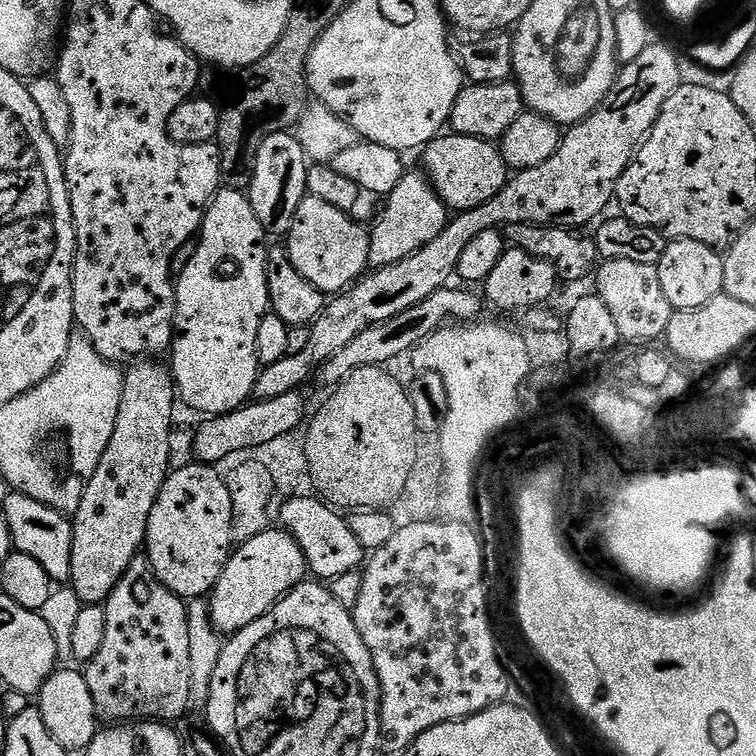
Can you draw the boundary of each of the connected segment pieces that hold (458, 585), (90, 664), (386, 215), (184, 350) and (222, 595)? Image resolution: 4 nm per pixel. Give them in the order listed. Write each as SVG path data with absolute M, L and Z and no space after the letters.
M352 510L347 513L346 519L348 521L348 525L350 526L350 530L354 530L354 538L358 538L358 542L361 546L363 546L365 553L371 554L367 557L366 563L362 568L364 577L362 578L362 590L358 590L358 602L352 609L350 609L350 611L354 626L358 628L358 634L362 636L362 642L366 644L366 650L370 652L370 658L374 664L374 670L378 674L378 682L380 683L380 746L385 753L388 751L396 752L396 754L403 754L404 751L408 749L408 747L410 747L419 736L426 734L426 730L430 730L434 726L449 724L455 720L465 720L468 716L478 714L477 709L480 708L480 705L492 703L492 700L499 699L501 693L504 692L504 689L508 686L507 682L504 681L504 676L501 675L500 668L496 667L496 659L495 656L492 655L492 641L489 639L488 628L485 628L483 610L484 598L480 587L480 548L477 547L475 536L468 532L467 528L453 527L449 522L447 522L447 520L443 519L422 520L420 522L414 522L414 526L402 526L401 528L397 528L394 518L391 517L386 510Z
M137 558L126 574L122 574L118 586L114 586L103 610L106 614L106 639L102 642L102 650L87 661L84 672L94 698L97 721L119 726L125 722L173 722L179 716L189 715L190 639L185 601L162 586L147 558Z
M412 170L405 171L402 182L398 182L398 186L394 186L394 190L383 201L382 211L371 225L369 265L373 269L385 268L394 266L394 262L402 262L402 258L410 258L410 254L422 250L426 242L434 242L449 219L450 209L440 201L427 175L420 173L419 176Z
M221 187L216 196L208 206L208 211L204 214L204 225L201 226L198 233L198 239L195 241L196 249L192 252L192 257L188 260L188 265L184 269L179 269L178 279L175 281L176 289L176 322L174 325L174 335L172 338L172 347L170 357L170 371L172 379L176 382L176 395L179 403L185 404L188 408L193 408L196 412L201 412L201 417L211 418L214 416L225 416L228 412L233 412L235 408L242 408L249 403L254 382L258 371L258 361L256 359L256 343L258 342L258 326L262 323L262 318L269 315L270 305L268 303L268 284L267 268L269 245L264 245L266 233L262 222L258 222L258 214L254 214L254 206L248 201L247 195L241 189Z
M269 526L257 537L241 543L228 557L226 566L210 593L210 617L220 634L235 634L262 618L287 592L305 583L309 575L302 546L286 530Z

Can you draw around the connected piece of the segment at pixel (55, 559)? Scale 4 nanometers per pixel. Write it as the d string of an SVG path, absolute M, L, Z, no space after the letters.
M12 490L9 497L6 498L2 505L2 510L6 514L6 522L10 526L10 534L12 535L12 547L15 551L22 554L30 554L30 558L34 558L34 562L42 565L42 570L46 570L46 574L50 574L53 582L71 581L72 571L70 570L70 558L72 557L72 522L65 513L54 510L50 506L46 506L42 502L38 502L34 498L30 498L26 494Z

